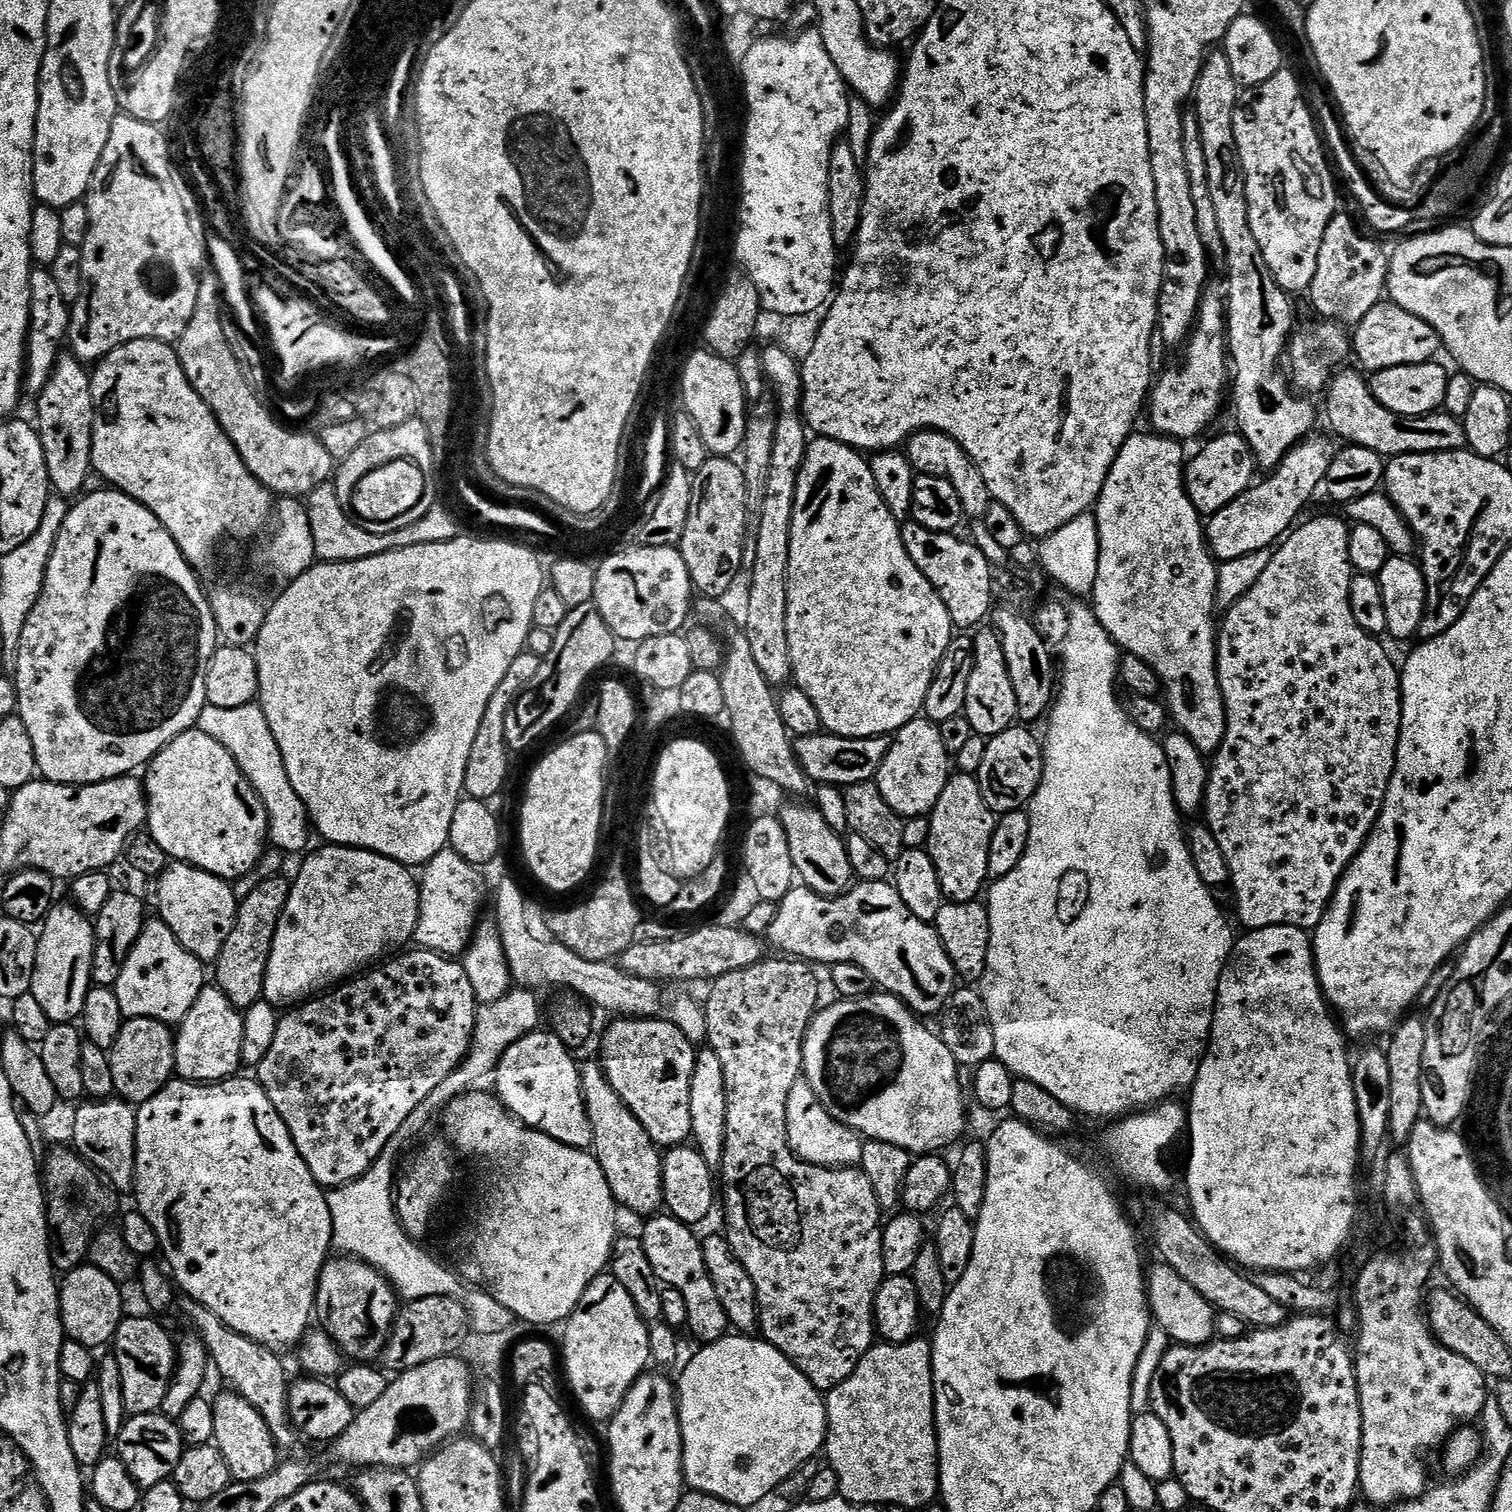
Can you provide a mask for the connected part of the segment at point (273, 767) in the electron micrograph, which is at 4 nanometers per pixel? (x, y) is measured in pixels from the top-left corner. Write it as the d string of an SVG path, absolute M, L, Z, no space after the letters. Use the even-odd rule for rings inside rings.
M253 702L246 706L227 709L207 704L199 716L197 729L210 734L230 751L231 756L238 762L239 769L262 798L267 810L271 845L284 852L302 851L308 842L308 832L310 833L308 812L305 810L305 804L298 798L297 791L290 785L281 751L278 750L278 744L270 733L269 722L266 721L260 706Z

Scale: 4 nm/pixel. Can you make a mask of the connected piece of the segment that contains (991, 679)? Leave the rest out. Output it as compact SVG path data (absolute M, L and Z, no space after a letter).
M992 630L979 632L974 636L974 670L970 670L962 715L970 722L975 735L991 738L1017 723L1018 698L1014 698L1014 686L1010 682L1010 670L1006 666L1006 654L1002 654L999 636Z

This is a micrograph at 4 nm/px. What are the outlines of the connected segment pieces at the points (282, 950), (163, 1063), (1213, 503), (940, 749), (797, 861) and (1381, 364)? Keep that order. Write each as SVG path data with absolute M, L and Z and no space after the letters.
M323 847L301 866L296 881L291 881L288 901L282 910L278 930L274 934L262 998L278 1010L299 1006L305 1000L375 965L393 950L404 946L399 944L409 943L418 926L420 886L417 877L412 877L411 867L402 865L397 860L379 856L376 852L367 852L364 848Z
M154 1018L125 1019L114 1046L107 1049L113 1090L119 1099L139 1106L150 1102L173 1079L176 1071L176 1037L173 1029Z
M1232 432L1214 437L1193 460L1191 457L1187 461L1184 484L1188 487L1190 502L1194 502L1194 506L1201 514L1222 510L1222 506L1234 502L1234 498L1238 498L1247 488L1252 487L1257 479L1258 465L1252 456L1250 446L1244 441L1243 436Z
M917 718L895 733L874 782L878 790L882 790L882 798L886 798L888 805L899 816L927 817L938 798L942 798L949 775L950 757L946 746L942 746L939 727L927 718Z
M792 803L796 804L788 804L784 809L779 809L778 815L782 822L782 830L786 830L786 842L790 842L790 858L794 858L794 866L796 867L799 883L811 890L811 892L817 892L819 896L841 896L854 883L854 873L852 871L852 863L848 857L847 843L841 839L834 829L831 829L826 824L826 819L823 818L819 810L811 803Z
M1391 302L1376 304L1374 310L1370 310L1370 314L1366 314L1366 318L1362 318L1362 322L1355 325L1350 339L1354 360L1356 356L1357 362L1361 364L1359 367L1361 369L1368 368L1369 373L1381 372L1394 366L1426 364L1435 361L1439 357L1436 355L1442 352L1440 335L1434 330L1434 326L1430 326L1430 322L1422 322L1422 318L1418 318L1418 314L1410 314L1410 310L1402 310L1402 306Z

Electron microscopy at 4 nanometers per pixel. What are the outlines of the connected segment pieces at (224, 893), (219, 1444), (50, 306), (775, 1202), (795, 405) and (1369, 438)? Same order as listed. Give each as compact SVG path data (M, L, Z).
M179 862L169 863L159 876L158 884L159 919L174 930L174 938L178 938L178 942L182 942L190 954L202 962L216 961L226 938L230 938L230 930L234 930L238 896L232 893L233 885L206 870Z
M224 1390L220 1397L212 1400L214 1410L214 1441L216 1449L226 1458L226 1466L230 1466L233 1481L250 1482L258 1478L266 1478L278 1463L278 1445L272 1436L270 1426L266 1426L266 1418L246 1398L237 1392Z
M44 266L33 267L30 274L30 318L28 319L28 343L24 354L23 387L39 394L55 370L56 360L62 355L68 339L68 318L70 304L62 298L59 287L54 282L54 274Z
M765 958L760 963L750 966L746 970L734 970L730 974L722 974L718 979L711 981L708 992L708 1001L703 1001L702 1007L706 1018L708 1038L707 1047L718 1054L722 1062L722 1074L726 1074L726 1090L728 1091L728 1113L726 1114L726 1146L724 1157L718 1169L718 1184L722 1189L722 1208L724 1204L724 1224L726 1235L738 1262L746 1266L746 1274L750 1274L754 1282L754 1290L758 1296L758 1310L760 1311L759 1335L768 1343L786 1354L791 1364L812 1383L821 1394L827 1394L858 1366L858 1362L874 1346L876 1331L876 1315L874 1302L880 1289L880 1283L886 1278L883 1266L883 1232L882 1209L875 1197L874 1187L870 1179L859 1167L850 1168L822 1168L818 1164L807 1164L793 1152L788 1144L788 1123L786 1122L786 1102L792 1087L801 1079L804 1070L804 1039L808 1027L812 1024L812 1017L818 1011L820 1000L820 980L816 977L817 969L811 963L795 958Z
M768 346L763 349L764 375L770 385L770 392L779 404L779 415L774 430L774 452L771 455L770 476L767 479L766 498L763 501L762 522L755 527L758 530L758 554L755 555L754 566L750 571L750 606L748 607L747 623L744 633L750 638L750 650L754 653L754 662L762 674L766 674L769 684L784 686L789 683L792 675L790 662L790 638L786 630L786 614L788 613L788 567L790 566L790 526L794 514L794 498L798 486L798 474L808 453L810 443L806 431L802 405L804 403L804 377L801 365L786 349L779 346Z
M1340 370L1333 375L1327 389L1326 389L1326 397L1328 396L1328 401L1325 402L1324 408L1328 411L1328 424L1333 428L1334 431L1337 432L1338 435L1344 439L1344 442L1348 444L1357 444L1358 446L1362 446L1363 448L1374 450L1375 453L1378 453L1380 456L1385 458L1391 458L1393 456L1401 456L1402 454L1408 453L1434 453L1434 452L1457 452L1463 451L1468 445L1468 439L1466 438L1465 428L1463 423L1457 418L1454 417L1443 410L1437 410L1435 412L1429 412L1424 416L1402 416L1396 415L1390 410L1386 410L1385 407L1382 406L1380 402L1376 398L1374 398L1372 394L1372 385L1369 383L1367 379L1364 380L1359 376L1361 373L1359 371L1356 372L1344 372L1345 370Z

